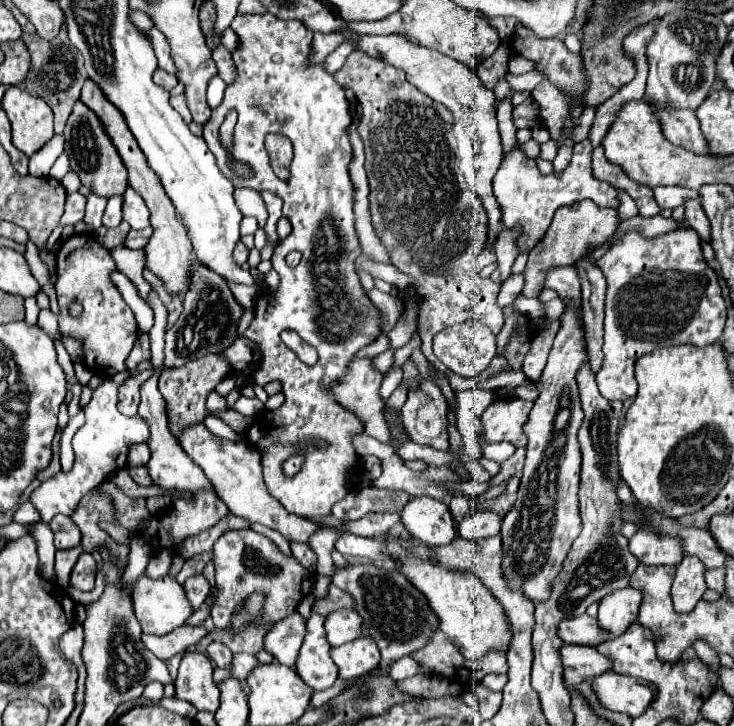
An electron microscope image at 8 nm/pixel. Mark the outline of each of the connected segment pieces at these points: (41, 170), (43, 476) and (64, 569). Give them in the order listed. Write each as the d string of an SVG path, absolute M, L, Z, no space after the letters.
M54 135L40 151L30 157L30 175L46 177L54 161L64 153L64 135Z
M56 433L52 442L52 461L50 461L50 465L48 465L48 469L44 469L44 471L40 471L38 475L36 475L36 479L38 481L46 481L46 479L50 479L50 477L54 477L59 470L61 470L61 465L59 463L59 449L60 449L60 439L61 433Z
M78 545L70 551L56 551L56 584L62 589L67 589L68 581L70 581L70 573L72 567L76 565L80 553L84 553L84 549Z

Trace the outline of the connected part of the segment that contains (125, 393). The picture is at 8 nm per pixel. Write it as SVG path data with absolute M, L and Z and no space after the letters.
M142 371L134 377L128 377L120 387L120 401L118 409L124 415L136 415L138 403L140 403L140 385L150 377L150 371Z

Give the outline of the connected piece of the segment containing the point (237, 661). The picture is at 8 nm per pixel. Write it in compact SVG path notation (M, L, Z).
M238 653L238 655L234 655L234 657L232 657L232 665L230 665L232 675L230 675L230 677L238 677L238 679L242 681L242 685L244 685L244 689L246 689L246 691L248 691L246 675L248 675L248 671L250 671L254 665L258 665L258 661L256 661L256 657L254 657L254 655Z

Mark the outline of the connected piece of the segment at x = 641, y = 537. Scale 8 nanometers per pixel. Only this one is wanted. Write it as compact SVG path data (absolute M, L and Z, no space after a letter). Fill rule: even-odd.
M644 529L644 533L636 533L628 541L628 549L642 565L678 565L684 557L680 539L656 537L656 533L650 533L648 529Z

